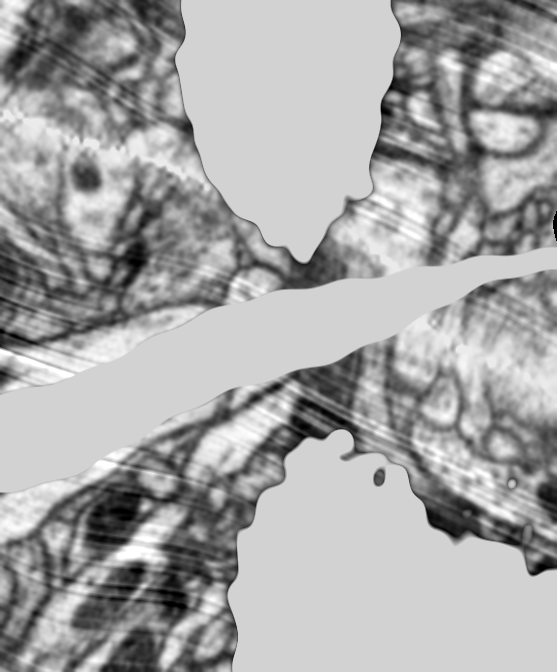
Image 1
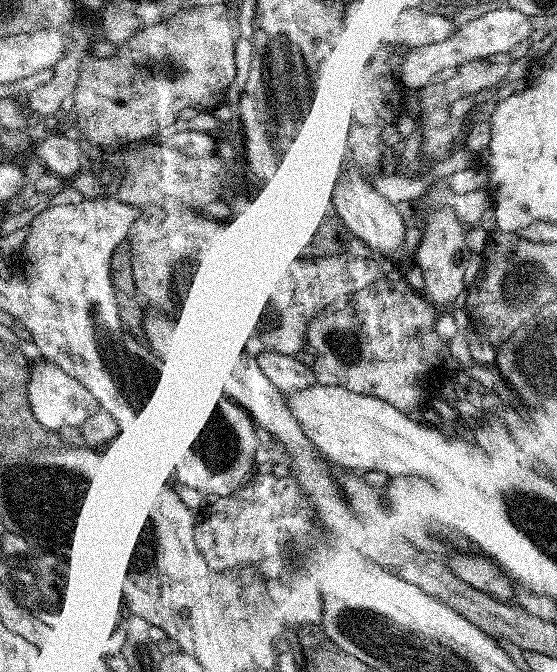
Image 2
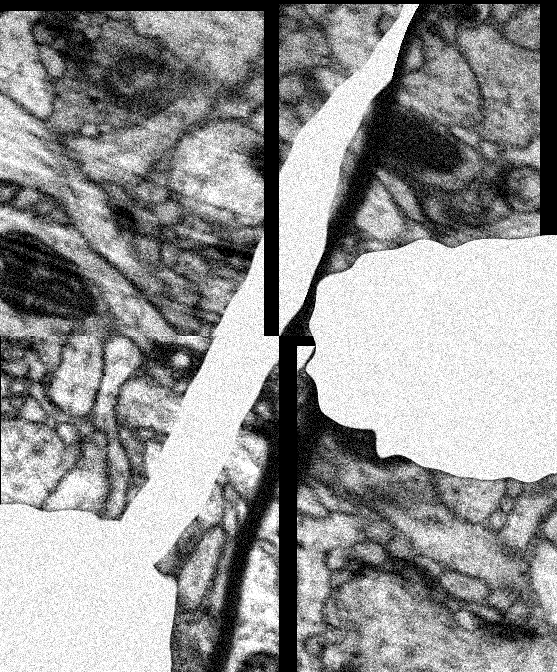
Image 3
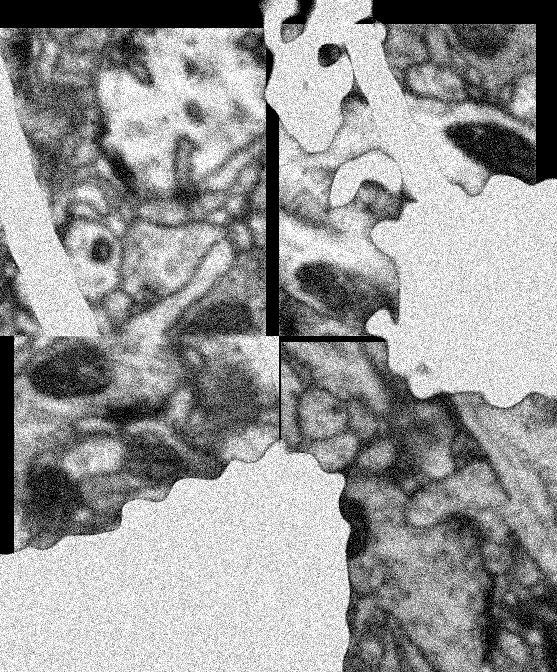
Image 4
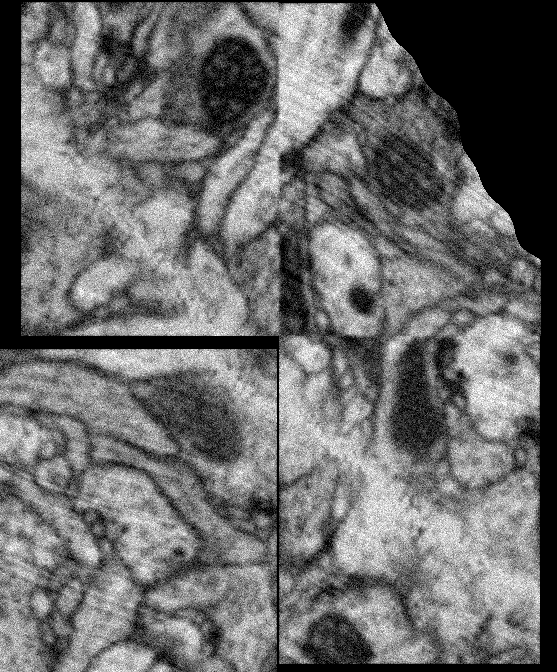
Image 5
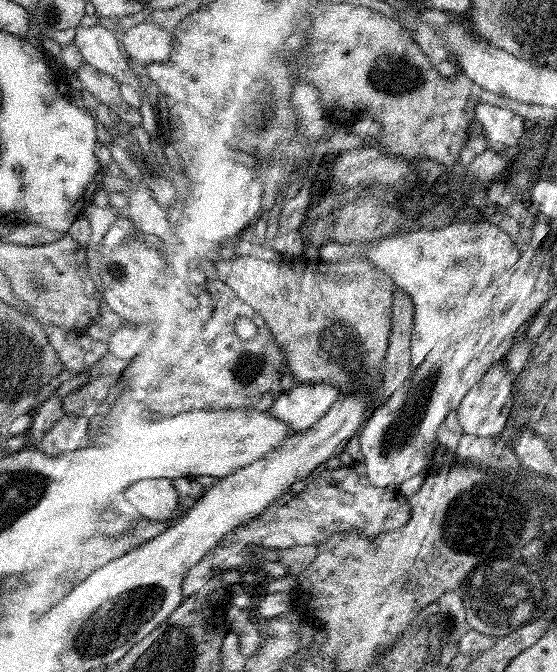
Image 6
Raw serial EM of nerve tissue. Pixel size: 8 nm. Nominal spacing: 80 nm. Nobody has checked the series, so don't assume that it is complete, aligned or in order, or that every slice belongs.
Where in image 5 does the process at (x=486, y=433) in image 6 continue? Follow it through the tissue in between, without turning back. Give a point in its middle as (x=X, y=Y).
(x=51, y=474)

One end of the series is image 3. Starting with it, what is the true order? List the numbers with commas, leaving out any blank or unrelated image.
3, 5, 1, 4, 6, 2

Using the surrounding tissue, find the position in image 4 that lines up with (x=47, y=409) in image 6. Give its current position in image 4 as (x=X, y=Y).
(x=446, y=61)

